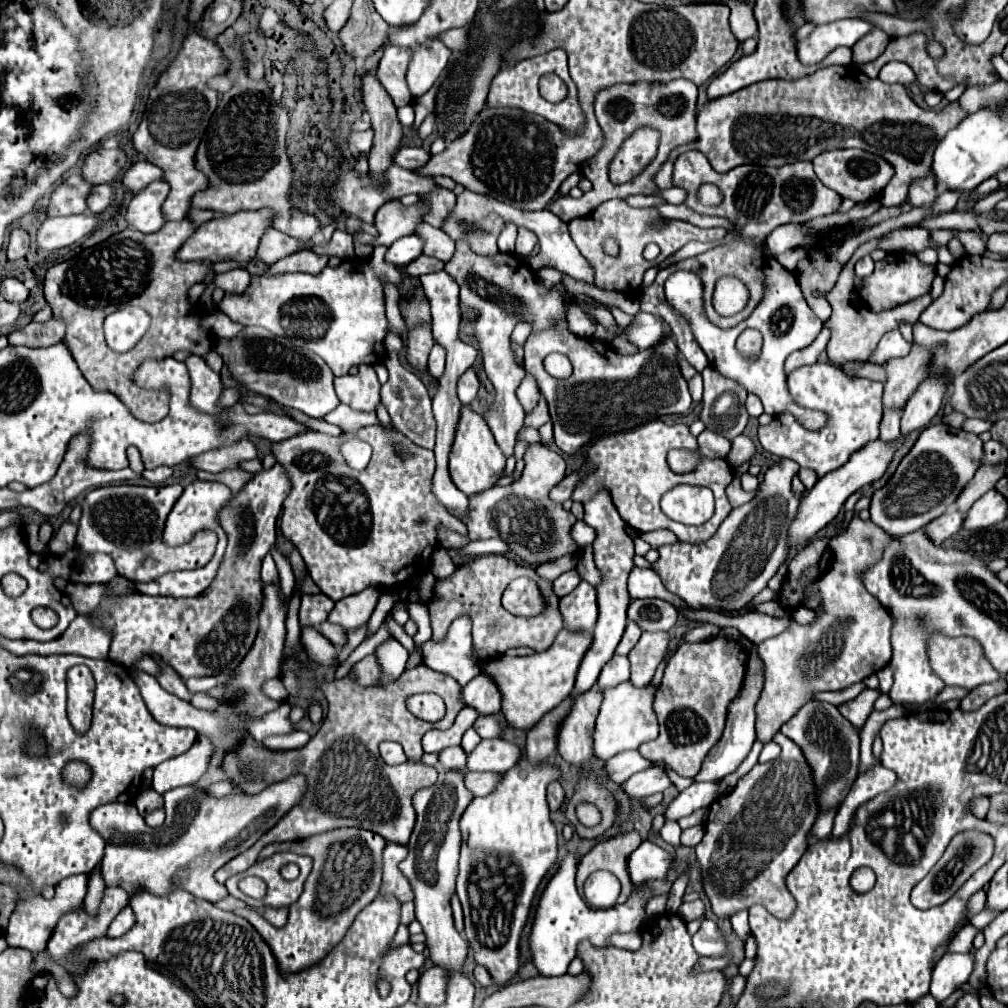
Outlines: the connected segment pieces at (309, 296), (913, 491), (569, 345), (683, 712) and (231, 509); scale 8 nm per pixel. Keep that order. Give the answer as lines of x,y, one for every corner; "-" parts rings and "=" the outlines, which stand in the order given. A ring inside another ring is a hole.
379,245
374,247
371,258
353,258
345,260
337,268
325,268
319,276
311,274
281,274
281,276
251,276
251,282
245,292
231,294
225,292
223,300
217,304
217,310
227,314
233,322
241,326
263,326
271,330
277,336
289,338
293,344
307,348
315,354
319,354
327,366
333,370
335,376
345,376
351,368
351,364
377,364
385,356
383,340
393,330
389,328
389,322
385,318
385,294
383,294
383,282
381,276
391,280
393,284
401,286
401,272
399,268
385,262
383,254
387,247
=
945,424
925,428
889,482
873,492
869,506
871,520
891,536
905,536
923,528
941,516
945,506
951,506
957,500
961,488
965,488
965,484
977,472
977,460
981,460
981,456
983,442
979,436
949,428
=
533,332
525,340
525,368
537,378
541,394
547,398
557,446
567,454
579,454
589,442
605,434
631,430
665,414
681,414
691,406
687,382
679,372
677,346
665,340
655,348
633,356
617,354
611,346
595,338
579,338
573,332
-
551,352
565,354
573,364
573,374
565,380
547,376
543,360
=
715,636
699,644
681,644
669,658
661,692
653,702
659,720
659,736
639,746
641,756
651,762
663,762
677,774
693,778
703,764
707,752
723,734
727,708
739,694
745,676
741,646
733,640
=
275,464
271,470
257,472
241,492
233,494
229,504
219,512
217,522
227,532
227,550
213,578
213,584
195,598
167,598
167,596
145,596
141,592
131,592
129,596
107,596
105,584
67,584
67,596
75,606
77,614
89,616
99,626
111,632
111,652
109,660
131,666
143,656
159,656
167,662
183,680
191,676
229,676
245,658
253,646
253,636
257,632
257,612
261,610
261,560
275,544
275,522
281,512
281,504
289,492
289,478
281,464

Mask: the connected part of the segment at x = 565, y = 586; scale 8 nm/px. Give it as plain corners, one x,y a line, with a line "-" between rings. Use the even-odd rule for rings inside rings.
569,570
569,572
561,574
561,576
559,576
559,578
553,582
553,590
555,590
555,594
561,598
561,596
567,596
571,590
575,590
579,582
581,582
579,572

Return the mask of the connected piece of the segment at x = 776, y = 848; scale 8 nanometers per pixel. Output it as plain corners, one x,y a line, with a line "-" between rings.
785,736
781,748
783,752
779,758
765,764
755,764
753,770
737,782
733,792
723,794
719,800
715,800
709,806
705,834
695,850
697,850
697,862
701,864
703,890
711,902
713,912
719,918
731,918
735,912
747,910
753,904
765,906
777,918
787,918
793,916
795,912
795,900
785,888
785,876
799,862
799,858
809,846
807,834
817,818
817,798
815,798
811,768
807,766
801,748

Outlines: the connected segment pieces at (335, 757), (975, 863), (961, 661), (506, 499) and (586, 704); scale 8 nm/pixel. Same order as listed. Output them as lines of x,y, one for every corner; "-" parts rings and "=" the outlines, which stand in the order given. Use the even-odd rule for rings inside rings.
417,666
405,672
397,682
383,688
363,688
355,684
351,676
333,682
321,682
319,688
327,696
327,702
331,700
331,710
319,732
309,740
309,744
305,744
305,748
297,748
297,752
271,752
261,742
245,736
235,750
225,754
221,770
243,794
259,794
267,786
295,774
303,774
307,778
307,792
301,802
295,804
293,810
289,810
275,824
273,832
263,834
249,850
229,860
229,864
221,866
215,872
217,882
223,884
229,876
245,872
251,864
255,864
261,848
271,842
301,840
305,836
329,832
341,826
365,828
381,834
387,842
407,844
415,826
413,794
437,782
437,770
419,764
419,756
423,754
423,734
431,728
449,728
457,712
463,708
461,696
465,700
465,706
477,708
481,716
501,712
501,692
489,676
479,674
461,690
457,680
441,672
433,672
429,666
-
419,692
433,692
445,700
447,714
439,722
433,724
415,718
405,708
405,700
-
383,740
399,742
409,760
397,766
385,764
379,756
379,744
=
969,830
969,832
959,832
947,846
945,854
941,856
941,860
933,866
933,870
913,888
911,892
911,902
915,908
927,910
933,906
939,906
943,902
947,902
957,888
981,866
985,866
993,856
993,838
985,832
977,832
977,830
=
943,636
931,638
929,640
929,658
931,658
931,668
937,672
937,676
947,686
963,686
967,690
973,690
981,684
989,684
989,682
1005,678
989,664
989,660
985,660
981,644
977,644
977,640
967,638
967,636
965,638
953,638
953,640
943,638
-
949,642
951,642
951,648
949,648
=
529,444
521,480
509,486
493,486
485,492
479,492
477,496
469,496
468,511
462,519
467,526
467,536
457,536
457,532
441,528
441,536
437,536
439,544
443,548
463,548
475,540
503,538
505,542
515,544
517,552
523,554
529,554
529,550
535,550
539,544
539,564
579,552
579,546
569,536
569,530
575,524
575,516
571,512
565,512
561,504
553,504
549,500
549,490
563,478
565,460
543,444
=
587,690
577,696
557,730
557,752
569,762
579,766
585,758
593,756
593,728
601,706
601,694

